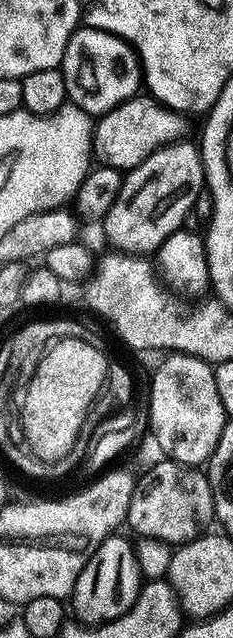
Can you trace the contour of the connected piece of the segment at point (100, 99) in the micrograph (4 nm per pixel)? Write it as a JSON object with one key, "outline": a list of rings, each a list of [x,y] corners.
{"outline":[[[87,25],[81,26],[72,34],[66,45],[62,64],[68,99],[73,108],[86,112],[89,117],[99,117],[113,111],[117,105],[124,103],[137,94],[142,87],[142,72],[136,52],[124,40],[105,31],[99,31]]]}

